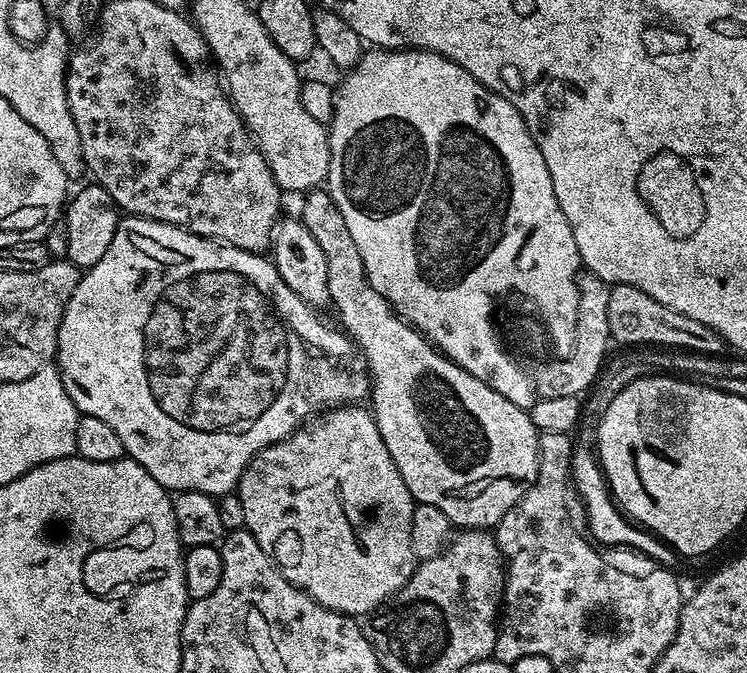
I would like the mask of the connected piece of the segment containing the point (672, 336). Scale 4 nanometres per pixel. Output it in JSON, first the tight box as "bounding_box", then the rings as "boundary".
{"bounding_box":[610,284,726,354],"boundary":[[[614,284],[610,287],[610,334],[613,341],[620,346],[659,346],[665,350],[683,350],[701,354],[720,354],[726,345],[718,333],[710,330],[710,326],[702,326],[702,322],[694,322],[694,318],[686,318],[686,314],[678,314],[678,310],[670,310],[670,306],[662,306],[650,294],[642,294],[634,286]]]}

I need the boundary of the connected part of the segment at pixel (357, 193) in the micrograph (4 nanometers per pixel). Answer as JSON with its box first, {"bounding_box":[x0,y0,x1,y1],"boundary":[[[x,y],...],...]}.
{"bounding_box":[326,48,582,409],"boundary":[[[421,48],[365,51],[356,67],[345,76],[348,77],[341,82],[340,88],[338,84],[332,122],[327,125],[330,166],[326,190],[334,198],[338,210],[342,210],[342,218],[346,218],[346,226],[354,237],[354,246],[358,246],[358,254],[362,254],[362,266],[366,266],[370,286],[374,286],[374,290],[378,290],[378,294],[382,294],[382,298],[386,298],[399,315],[458,367],[474,374],[478,382],[486,382],[490,390],[498,390],[498,394],[514,402],[514,406],[531,409],[531,404],[538,400],[536,392],[533,388],[528,388],[528,380],[524,380],[524,376],[520,376],[520,372],[516,372],[516,368],[512,368],[512,364],[508,364],[508,360],[500,356],[500,348],[496,348],[496,340],[492,340],[492,328],[488,328],[488,300],[492,300],[496,292],[504,292],[504,288],[520,288],[520,292],[527,293],[539,305],[548,327],[552,328],[552,336],[556,336],[550,347],[551,351],[569,356],[574,346],[574,330],[578,322],[576,277],[580,275],[582,265],[578,242],[574,242],[570,222],[566,222],[566,214],[562,214],[562,206],[558,206],[554,182],[550,182],[550,170],[546,170],[546,158],[542,158],[542,150],[538,150],[522,114],[518,114],[509,100],[502,98],[494,90],[478,82],[474,74],[458,66],[458,62]]]}

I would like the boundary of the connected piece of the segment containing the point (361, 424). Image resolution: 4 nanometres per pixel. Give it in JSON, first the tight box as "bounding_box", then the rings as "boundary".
{"bounding_box":[238,406,418,618],"boundary":[[[345,406],[325,411],[303,428],[290,433],[284,440],[262,449],[246,466],[238,485],[238,495],[242,502],[242,510],[246,514],[244,528],[256,539],[258,546],[262,546],[264,553],[295,588],[310,594],[321,606],[329,608],[332,612],[340,612],[343,616],[353,618],[364,618],[375,613],[395,596],[399,588],[406,586],[412,571],[416,569],[418,561],[410,542],[410,522],[416,504],[410,490],[406,490],[406,482],[402,482],[402,474],[398,474],[398,466],[394,466],[394,458],[390,458],[390,450],[386,450],[386,442],[382,442],[376,419],[367,407]]]}

